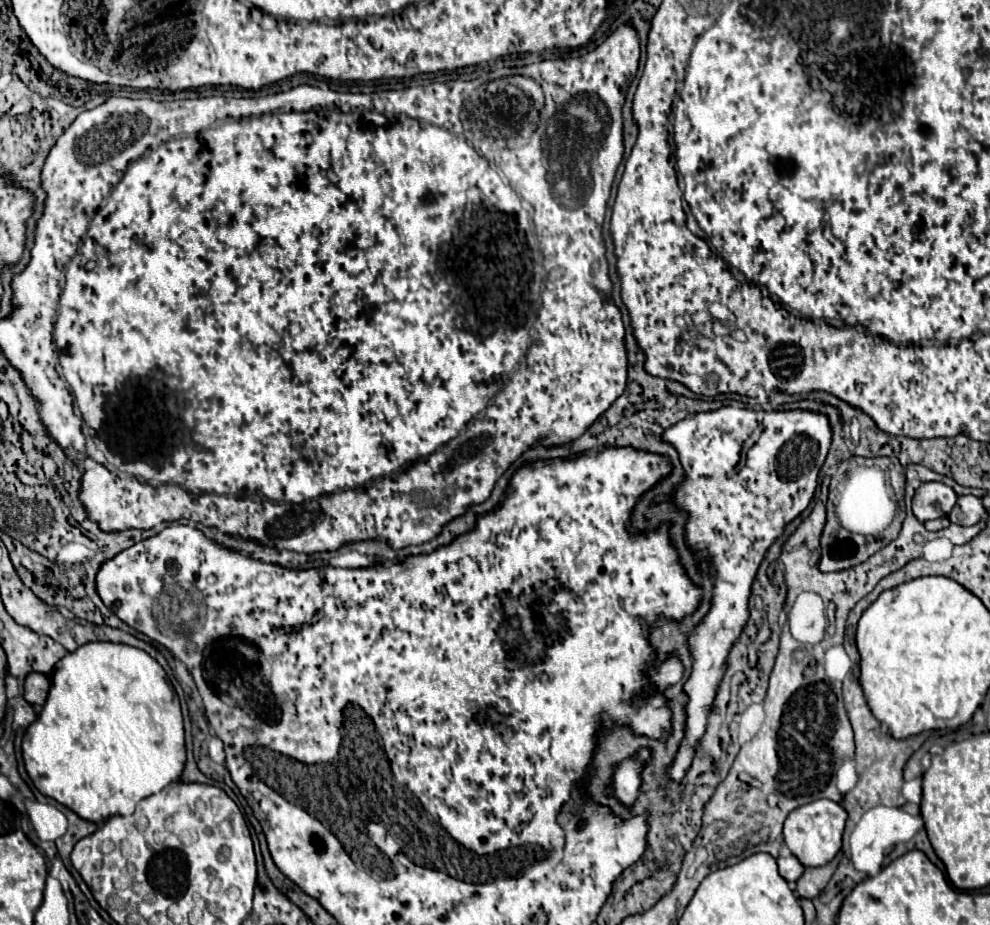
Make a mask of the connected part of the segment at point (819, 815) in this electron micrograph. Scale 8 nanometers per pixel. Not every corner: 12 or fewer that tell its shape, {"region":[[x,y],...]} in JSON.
{"region":[[818,799],[784,821],[784,841],[804,867],[830,863],[848,813]]}

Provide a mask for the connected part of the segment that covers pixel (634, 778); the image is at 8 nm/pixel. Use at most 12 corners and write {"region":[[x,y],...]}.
{"region":[[648,757],[622,761],[614,775],[614,795],[632,805],[640,787],[640,769]]}

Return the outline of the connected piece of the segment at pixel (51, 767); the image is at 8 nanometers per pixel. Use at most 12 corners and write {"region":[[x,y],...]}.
{"region":[[86,643],[24,735],[34,787],[134,813],[186,763],[146,651]]}

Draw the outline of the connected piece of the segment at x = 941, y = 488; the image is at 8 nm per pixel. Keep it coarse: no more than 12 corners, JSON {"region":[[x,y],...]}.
{"region":[[922,483],[912,509],[918,521],[946,517],[958,495],[944,483]]}

